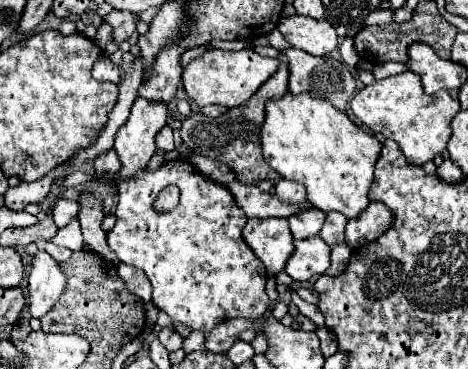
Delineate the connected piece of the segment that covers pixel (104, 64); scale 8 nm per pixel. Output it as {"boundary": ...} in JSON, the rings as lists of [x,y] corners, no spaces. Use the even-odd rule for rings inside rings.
{"boundary":[[[101,56],[95,66],[93,66],[93,74],[107,74],[109,82],[119,82],[119,66],[115,66],[107,56]]]}

